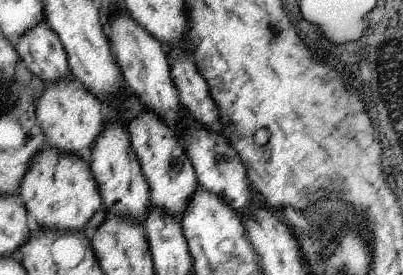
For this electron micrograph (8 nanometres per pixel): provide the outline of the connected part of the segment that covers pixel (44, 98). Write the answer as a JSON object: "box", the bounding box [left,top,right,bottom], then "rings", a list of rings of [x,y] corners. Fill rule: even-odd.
{"box":[35,80,105,158],"rings":[[[59,80],[57,84],[43,84],[43,92],[35,102],[35,116],[39,116],[39,128],[43,128],[47,136],[47,144],[51,150],[57,150],[65,156],[81,158],[83,148],[93,148],[97,138],[105,128],[103,116],[103,102],[95,98],[89,90],[85,90],[83,82],[73,80]]]}

